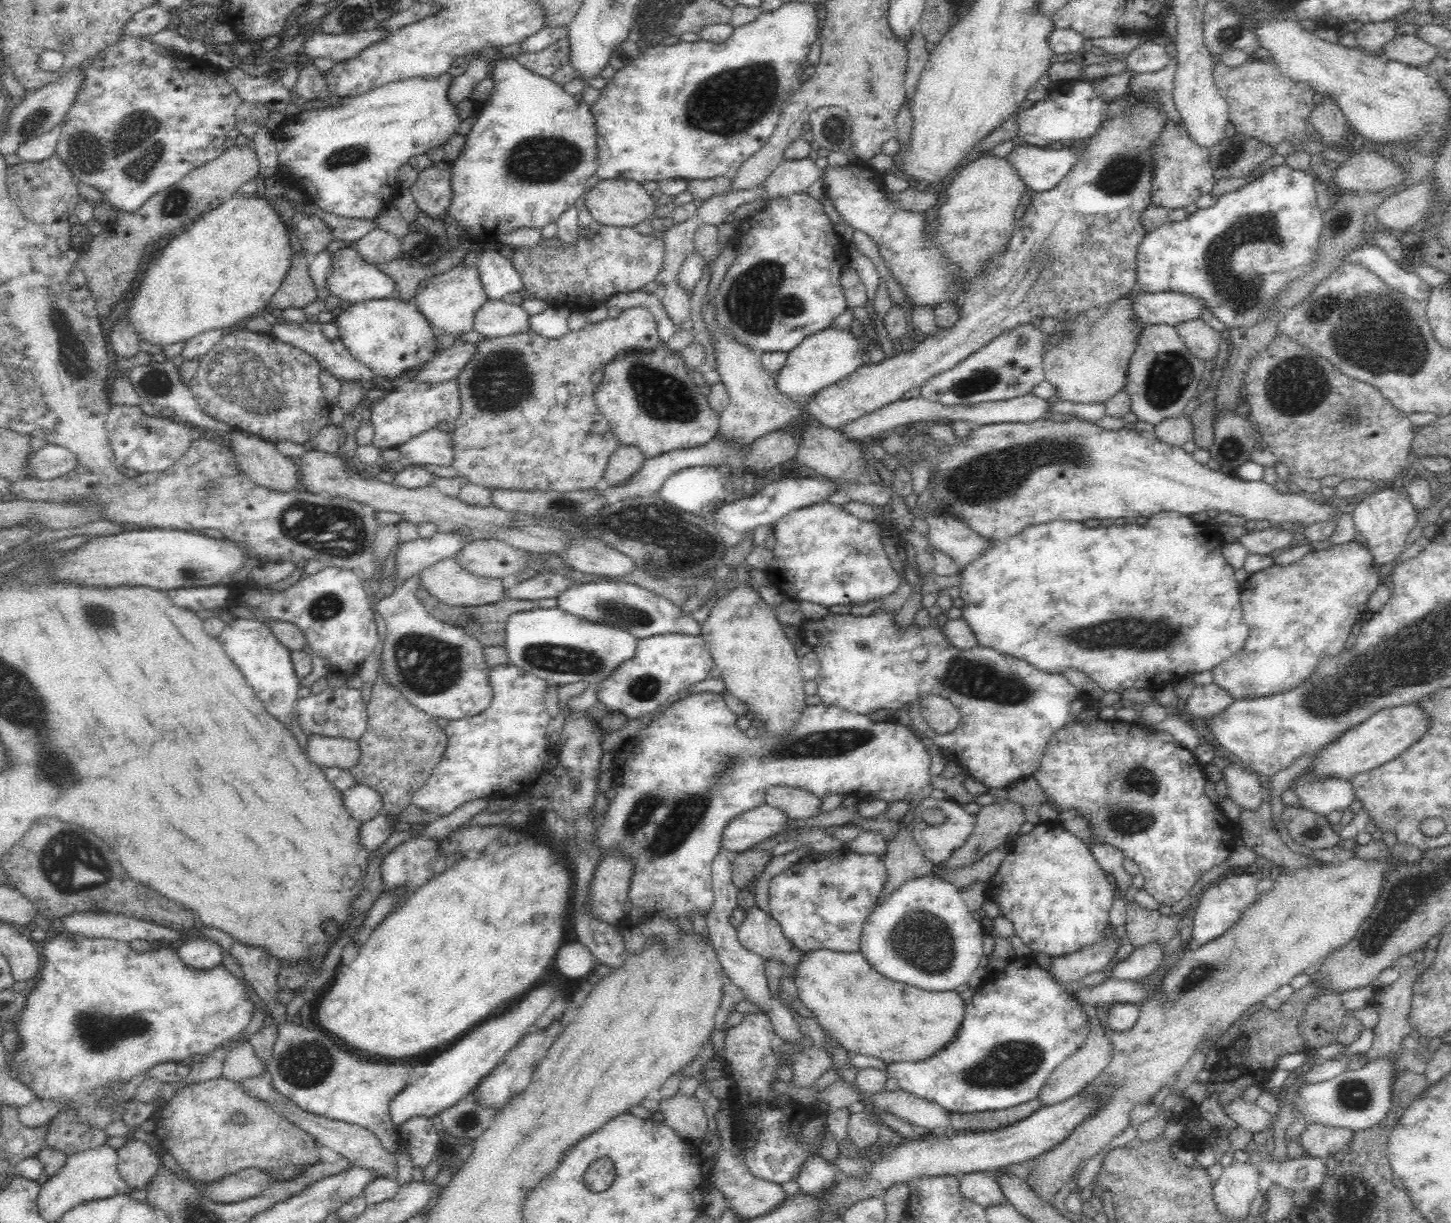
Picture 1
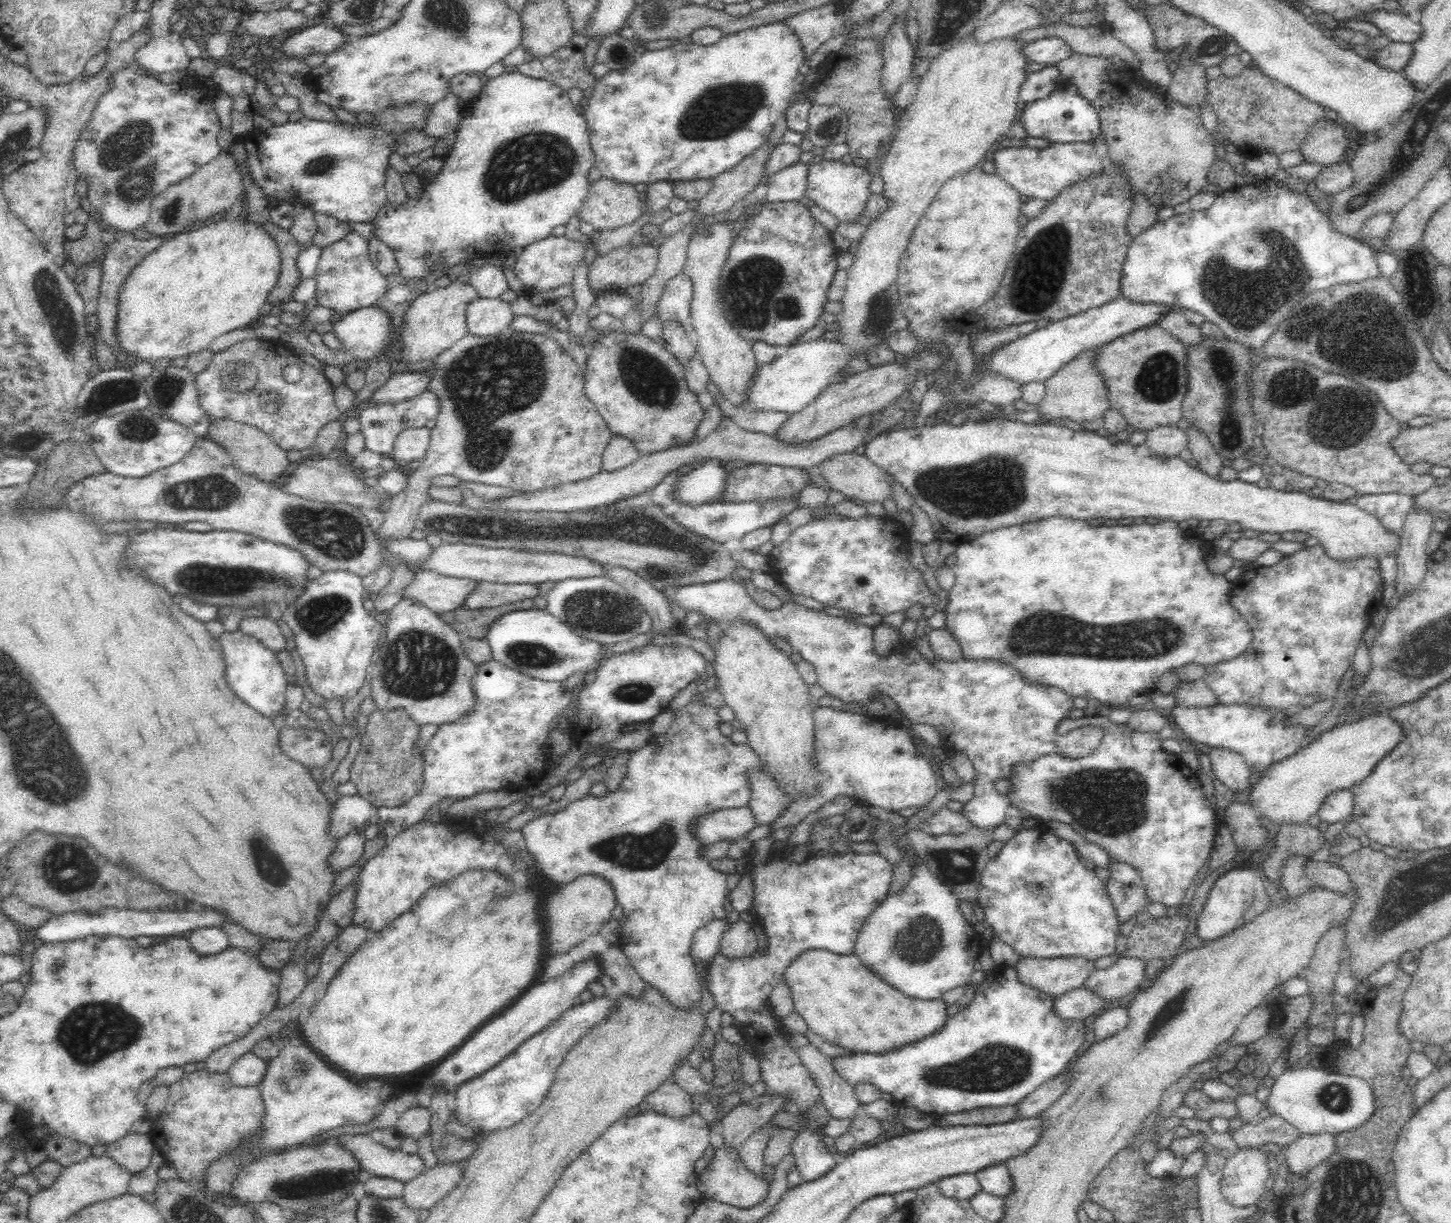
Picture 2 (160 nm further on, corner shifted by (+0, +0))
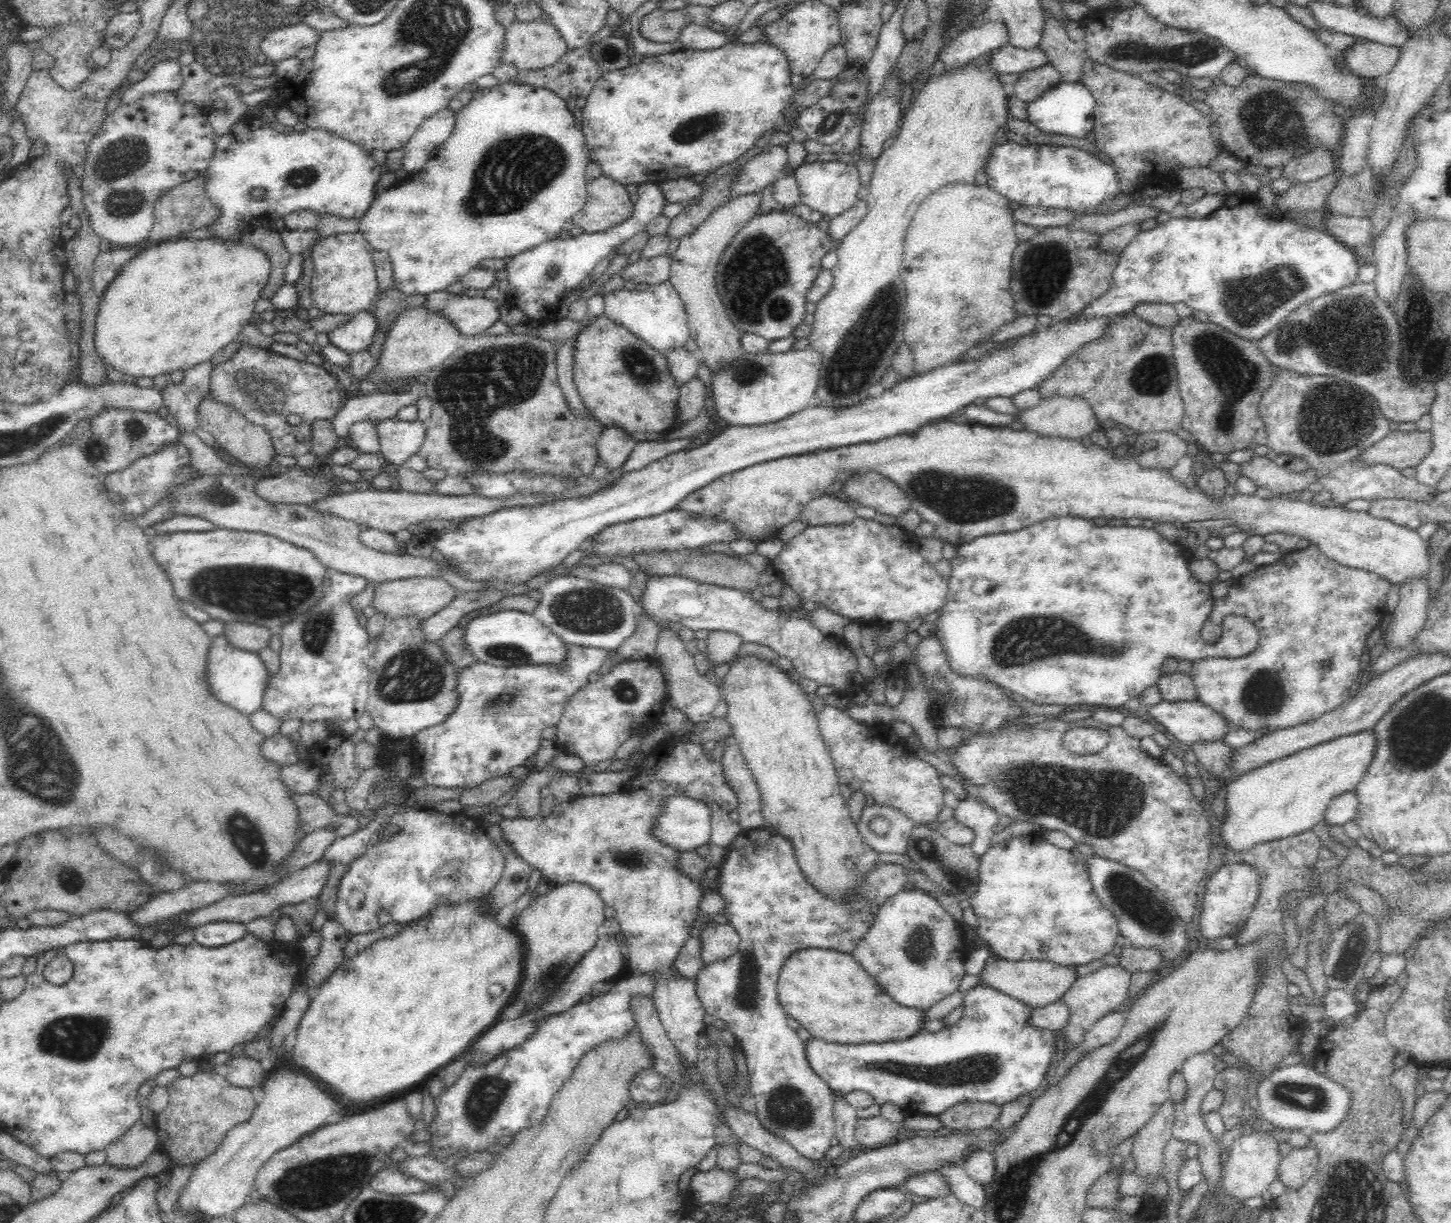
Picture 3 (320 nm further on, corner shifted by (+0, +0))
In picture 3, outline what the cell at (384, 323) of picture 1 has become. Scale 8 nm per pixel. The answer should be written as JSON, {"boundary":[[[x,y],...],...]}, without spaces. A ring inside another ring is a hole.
{"boundary":[[[360,311],[354,314],[342,326],[336,326],[329,333],[330,345],[340,348],[348,355],[368,350],[373,344],[377,331],[377,320],[374,312]]]}

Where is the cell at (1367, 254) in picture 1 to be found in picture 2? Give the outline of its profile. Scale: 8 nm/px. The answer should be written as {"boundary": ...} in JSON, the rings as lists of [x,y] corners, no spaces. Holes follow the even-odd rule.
{"boundary":[[[1274,175],[1263,179],[1255,185],[1236,185],[1218,193],[1213,204],[1205,210],[1192,211],[1188,209],[1180,215],[1173,215],[1166,220],[1154,223],[1150,228],[1143,230],[1138,236],[1132,239],[1119,282],[1119,296],[1123,296],[1132,302],[1140,304],[1164,304],[1168,308],[1187,308],[1194,310],[1204,316],[1205,320],[1216,324],[1224,332],[1228,339],[1238,342],[1248,348],[1262,349],[1270,336],[1278,328],[1278,325],[1286,318],[1289,310],[1296,302],[1302,298],[1318,292],[1318,290],[1328,290],[1330,286],[1344,284],[1344,282],[1362,282],[1369,278],[1380,277],[1380,270],[1376,265],[1376,255],[1366,241],[1360,238],[1347,237],[1335,231],[1330,224],[1330,219],[1318,209],[1316,204],[1306,195],[1306,193],[1296,193],[1290,191],[1286,184],[1276,183]]]}

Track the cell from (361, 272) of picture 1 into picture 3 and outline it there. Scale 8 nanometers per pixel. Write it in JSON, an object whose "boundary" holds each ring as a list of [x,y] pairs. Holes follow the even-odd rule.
{"boundary":[[[359,230],[320,238],[311,248],[309,259],[313,265],[310,284],[313,306],[324,313],[339,315],[354,316],[366,310],[374,312],[373,298],[379,294],[374,252],[375,249]]]}

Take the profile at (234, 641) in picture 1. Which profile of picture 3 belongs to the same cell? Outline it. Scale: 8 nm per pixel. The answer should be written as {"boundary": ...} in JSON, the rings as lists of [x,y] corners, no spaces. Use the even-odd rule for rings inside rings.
{"boundary":[[[222,635],[213,637],[207,654],[207,684],[211,693],[224,704],[249,715],[262,706],[262,693],[266,690],[272,672],[265,667],[256,651],[242,650],[232,646]]]}

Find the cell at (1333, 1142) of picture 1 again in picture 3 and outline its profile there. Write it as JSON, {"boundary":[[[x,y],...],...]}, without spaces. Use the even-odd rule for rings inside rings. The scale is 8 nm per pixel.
{"boundary":[[[1312,1143],[1302,1148],[1293,1148],[1284,1158],[1281,1158],[1277,1168],[1277,1178],[1287,1188],[1300,1188],[1304,1182],[1308,1182],[1313,1177],[1317,1162],[1317,1150]]]}

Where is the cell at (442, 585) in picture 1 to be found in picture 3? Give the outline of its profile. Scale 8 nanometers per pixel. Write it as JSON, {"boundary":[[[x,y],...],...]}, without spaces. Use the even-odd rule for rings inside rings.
{"boundary":[[[412,577],[377,584],[371,605],[374,606],[376,612],[385,614],[388,620],[404,618],[404,616],[415,616],[419,620],[425,620],[449,605],[458,594],[452,585],[440,577]]]}

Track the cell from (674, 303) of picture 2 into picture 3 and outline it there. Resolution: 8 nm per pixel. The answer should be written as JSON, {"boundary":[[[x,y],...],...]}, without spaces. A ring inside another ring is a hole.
{"boundary":[[[669,280],[662,284],[648,285],[645,291],[629,290],[626,287],[612,290],[604,294],[603,299],[604,316],[628,329],[664,357],[669,354],[669,351],[682,348],[688,338],[692,337],[687,326],[687,314],[683,300]]]}

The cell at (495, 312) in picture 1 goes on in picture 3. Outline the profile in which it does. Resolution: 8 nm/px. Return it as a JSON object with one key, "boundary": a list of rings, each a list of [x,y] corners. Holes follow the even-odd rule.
{"boundary":[[[434,291],[424,297],[425,307],[441,312],[462,335],[483,334],[500,318],[496,303],[485,296],[470,297],[462,293]]]}

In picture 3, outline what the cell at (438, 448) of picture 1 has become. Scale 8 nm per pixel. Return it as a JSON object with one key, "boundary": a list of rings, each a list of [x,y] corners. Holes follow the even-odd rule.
{"boundary":[[[396,417],[382,420],[376,428],[381,444],[380,455],[387,463],[404,465],[406,459],[418,453],[425,441],[427,424],[397,420]]]}

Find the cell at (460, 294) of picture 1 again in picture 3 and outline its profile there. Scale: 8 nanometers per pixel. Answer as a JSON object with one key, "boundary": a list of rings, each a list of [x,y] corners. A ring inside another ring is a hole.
{"boundary":[[[424,304],[414,306],[414,308],[404,311],[389,328],[385,336],[386,342],[382,347],[382,354],[380,354],[378,362],[375,362],[376,366],[370,372],[367,380],[378,381],[378,383],[393,382],[397,387],[411,379],[422,380],[424,376],[428,375],[437,366],[442,365],[457,350],[458,338],[461,335],[461,332],[441,312],[429,310]]]}

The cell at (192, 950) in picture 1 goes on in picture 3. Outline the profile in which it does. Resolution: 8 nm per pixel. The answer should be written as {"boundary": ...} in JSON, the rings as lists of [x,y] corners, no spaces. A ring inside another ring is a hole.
{"boundary":[[[220,921],[203,924],[194,928],[194,941],[206,947],[226,946],[246,936],[246,926],[242,922]]]}

